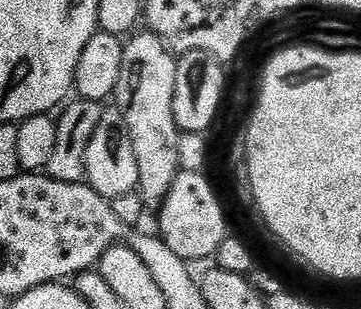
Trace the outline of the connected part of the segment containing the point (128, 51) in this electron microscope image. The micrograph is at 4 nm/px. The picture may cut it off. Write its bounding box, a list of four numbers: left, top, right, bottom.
[115,29,183,213]

